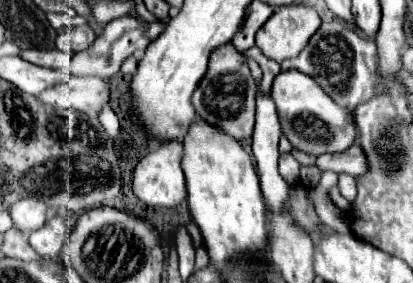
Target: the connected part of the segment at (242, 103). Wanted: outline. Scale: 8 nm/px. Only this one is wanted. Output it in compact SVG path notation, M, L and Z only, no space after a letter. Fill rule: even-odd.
M234 44L218 46L208 64L206 76L200 80L198 88L192 94L192 104L200 120L220 128L234 140L248 140L254 132L254 106L256 106L256 84L246 66L242 52Z

